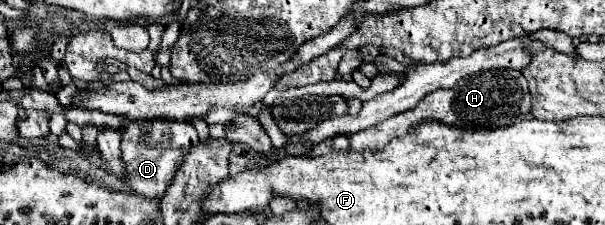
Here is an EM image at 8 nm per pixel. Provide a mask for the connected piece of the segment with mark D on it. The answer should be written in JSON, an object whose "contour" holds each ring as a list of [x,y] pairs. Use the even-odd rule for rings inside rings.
{"contour":[[[137,120],[137,122],[125,122],[125,132],[123,140],[121,140],[121,158],[125,164],[125,178],[123,184],[127,184],[133,192],[143,194],[143,196],[157,196],[163,194],[171,182],[171,178],[175,176],[177,168],[181,166],[181,160],[185,156],[185,152],[189,152],[189,148],[193,144],[199,142],[199,136],[193,128],[193,124],[189,120],[165,120],[161,130],[151,130],[151,122],[149,120]],[[145,132],[151,132],[149,138],[145,138]],[[163,142],[163,146],[147,146],[147,144],[159,144]]]}

